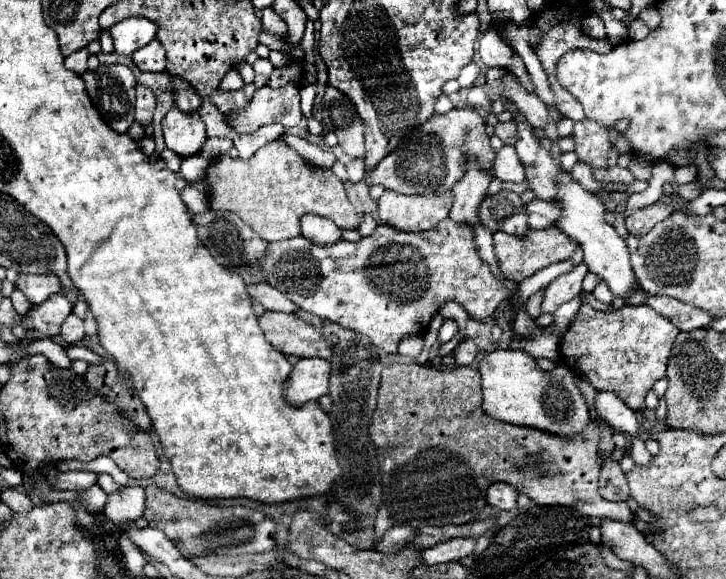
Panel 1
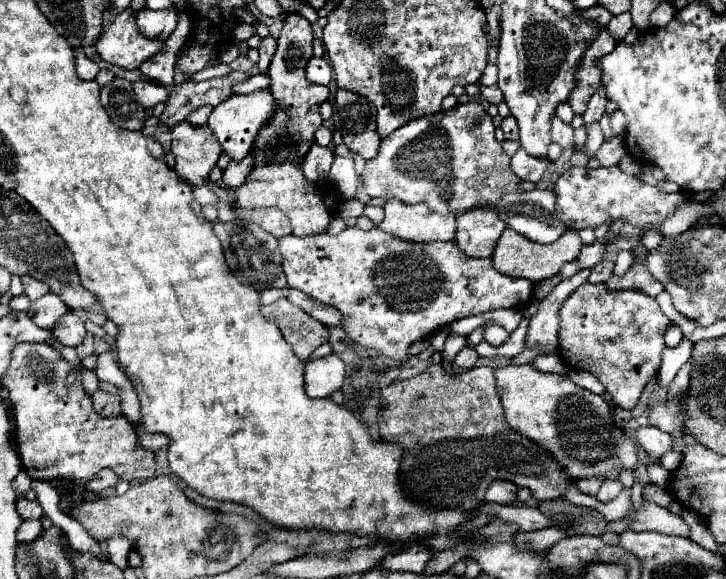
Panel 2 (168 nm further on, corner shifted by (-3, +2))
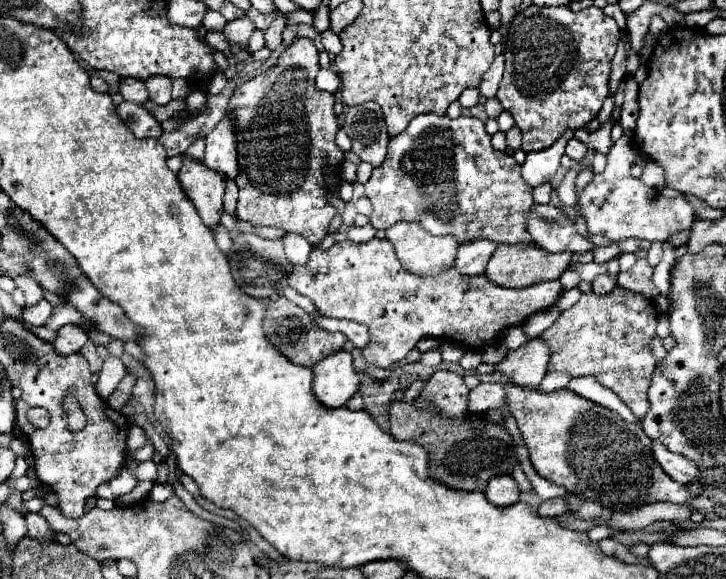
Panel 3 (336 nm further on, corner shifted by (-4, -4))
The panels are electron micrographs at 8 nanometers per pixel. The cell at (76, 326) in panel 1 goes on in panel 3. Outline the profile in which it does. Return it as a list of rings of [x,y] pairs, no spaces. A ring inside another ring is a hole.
[[[63,325],[57,333],[57,339],[55,339],[55,349],[57,353],[61,355],[71,355],[71,353],[77,353],[85,341],[87,341],[87,333],[85,329],[81,329],[79,325]]]

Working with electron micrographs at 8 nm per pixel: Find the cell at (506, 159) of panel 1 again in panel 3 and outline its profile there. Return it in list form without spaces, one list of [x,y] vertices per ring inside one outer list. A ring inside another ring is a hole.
[[[567,129],[549,149],[543,149],[541,153],[529,153],[525,157],[525,163],[521,165],[521,175],[531,187],[539,187],[553,179],[559,167],[559,159],[565,153],[565,143],[573,137],[573,133],[573,129]]]

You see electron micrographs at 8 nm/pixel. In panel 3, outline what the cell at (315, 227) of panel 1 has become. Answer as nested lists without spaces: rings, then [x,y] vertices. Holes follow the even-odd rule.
[[[297,37],[281,55],[275,67],[257,75],[251,81],[241,83],[231,101],[229,111],[235,115],[235,129],[239,139],[239,175],[235,179],[239,187],[237,217],[251,225],[281,227],[287,233],[297,233],[305,237],[313,247],[317,247],[327,235],[329,223],[337,213],[325,201],[325,181],[323,181],[323,159],[329,159],[335,171],[337,163],[343,159],[343,151],[335,145],[335,133],[339,131],[337,117],[333,113],[335,97],[333,93],[319,91],[315,87],[315,75],[319,71],[317,47],[307,37]]]

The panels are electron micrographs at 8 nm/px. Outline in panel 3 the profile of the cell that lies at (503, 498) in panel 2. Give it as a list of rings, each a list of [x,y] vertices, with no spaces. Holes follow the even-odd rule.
[[[493,477],[493,481],[487,485],[485,497],[497,507],[509,507],[519,501],[519,493],[519,485],[513,477]]]

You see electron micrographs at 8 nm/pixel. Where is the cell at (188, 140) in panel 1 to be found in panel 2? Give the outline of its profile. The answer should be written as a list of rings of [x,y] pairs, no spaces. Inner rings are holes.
[[[180,123],[172,131],[172,153],[176,157],[176,173],[192,187],[202,187],[208,183],[210,171],[216,167],[222,155],[220,143],[212,139],[208,127],[192,127],[190,123]]]

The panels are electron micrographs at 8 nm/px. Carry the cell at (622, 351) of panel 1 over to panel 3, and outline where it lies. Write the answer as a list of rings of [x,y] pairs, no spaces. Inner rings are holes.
[[[615,287],[613,293],[607,295],[583,293],[571,309],[563,311],[557,321],[541,333],[541,339],[551,347],[549,371],[563,371],[571,377],[593,375],[601,385],[617,393],[635,417],[641,419],[649,411],[647,389],[655,371],[651,341],[657,337],[657,321],[659,311],[655,301],[639,293],[629,293],[621,287]]]

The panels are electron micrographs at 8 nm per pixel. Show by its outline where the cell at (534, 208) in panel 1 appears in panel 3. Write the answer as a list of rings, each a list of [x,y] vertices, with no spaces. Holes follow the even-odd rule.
[[[623,135],[613,143],[611,155],[607,155],[607,167],[601,175],[595,175],[593,181],[579,193],[579,209],[585,219],[589,235],[603,235],[613,241],[635,237],[647,241],[665,241],[681,229],[689,229],[695,221],[691,205],[683,197],[667,199],[657,189],[647,187],[643,181],[629,175],[629,167],[635,161],[637,147],[633,139]]]

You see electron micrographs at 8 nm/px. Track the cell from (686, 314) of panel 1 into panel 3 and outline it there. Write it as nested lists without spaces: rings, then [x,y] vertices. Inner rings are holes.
[[[637,259],[637,263],[629,271],[617,275],[617,285],[655,299],[659,295],[659,291],[653,285],[651,275],[653,275],[653,267],[645,259]]]

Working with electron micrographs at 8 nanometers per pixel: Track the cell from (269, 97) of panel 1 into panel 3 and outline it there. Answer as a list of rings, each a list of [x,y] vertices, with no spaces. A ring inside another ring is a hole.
[[[225,113],[225,117],[213,127],[213,131],[205,137],[205,159],[203,163],[209,169],[221,171],[225,177],[237,177],[237,131],[233,123],[233,115]]]

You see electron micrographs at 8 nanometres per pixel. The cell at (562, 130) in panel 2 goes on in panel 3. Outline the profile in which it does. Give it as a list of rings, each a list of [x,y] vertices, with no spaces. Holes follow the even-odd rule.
[[[569,139],[569,141],[567,141],[565,153],[567,153],[571,159],[583,159],[583,157],[585,157],[585,151],[587,151],[585,143],[581,143],[581,141],[577,141],[577,139]]]

